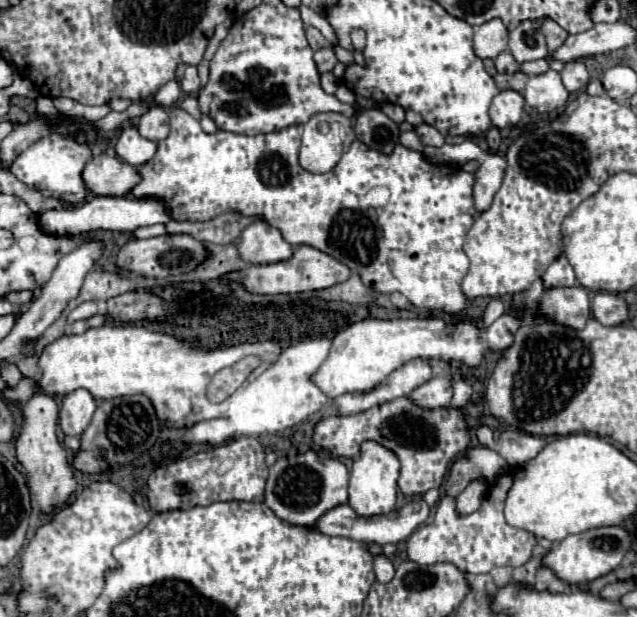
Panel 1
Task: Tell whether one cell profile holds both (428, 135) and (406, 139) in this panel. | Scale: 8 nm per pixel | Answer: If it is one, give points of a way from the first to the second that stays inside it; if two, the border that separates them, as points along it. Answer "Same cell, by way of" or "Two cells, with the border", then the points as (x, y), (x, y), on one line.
Two cells, with the border (413, 130), (416, 132), (416, 135), (418, 135), (418, 137), (420, 138), (422, 145), (425, 146)

